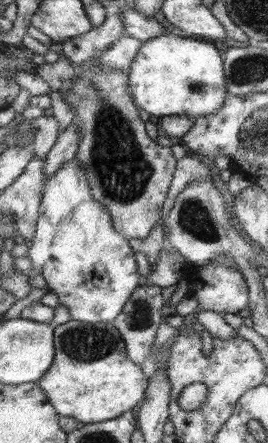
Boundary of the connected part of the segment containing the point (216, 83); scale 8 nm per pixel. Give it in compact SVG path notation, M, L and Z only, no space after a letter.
M171 33L150 38L142 43L127 70L127 77L133 98L137 100L137 106L141 106L150 115L168 117L185 115L196 119L217 113L227 99L225 85L228 85L228 80L223 74L223 60L219 56L219 48L203 39L182 37Z

